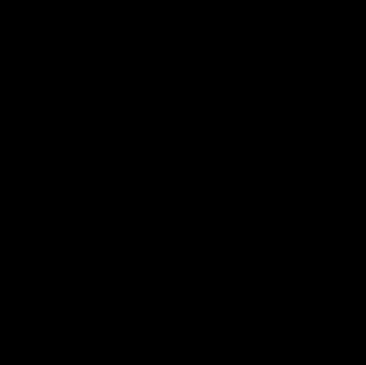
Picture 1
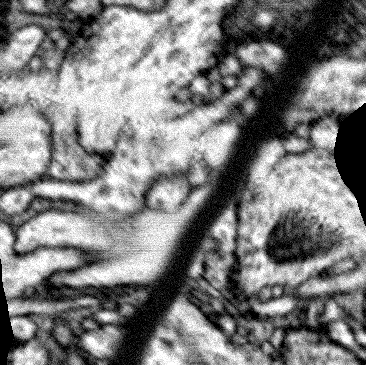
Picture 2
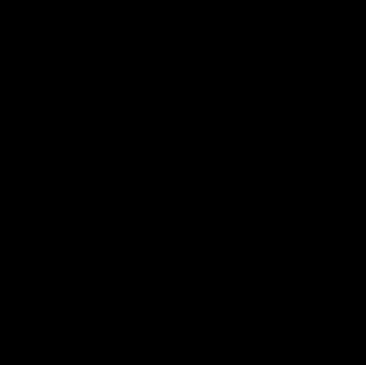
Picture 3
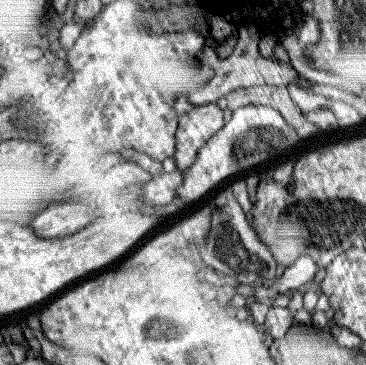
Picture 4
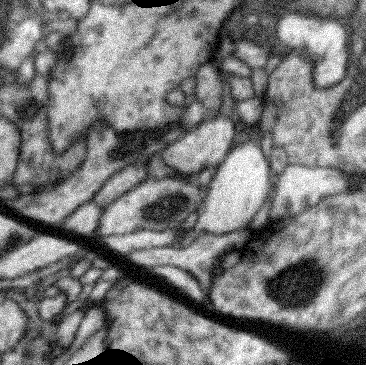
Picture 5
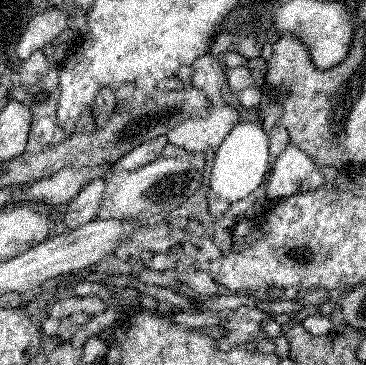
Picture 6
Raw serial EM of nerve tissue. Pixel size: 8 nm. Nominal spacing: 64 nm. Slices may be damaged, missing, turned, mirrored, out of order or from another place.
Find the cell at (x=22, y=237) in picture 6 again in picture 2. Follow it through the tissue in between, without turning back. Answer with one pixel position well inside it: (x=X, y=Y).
(x=58, y=228)

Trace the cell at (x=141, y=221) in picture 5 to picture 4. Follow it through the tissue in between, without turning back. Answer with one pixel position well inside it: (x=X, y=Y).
(x=260, y=131)

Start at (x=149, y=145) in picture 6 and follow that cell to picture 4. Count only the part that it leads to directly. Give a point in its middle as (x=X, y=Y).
(x=127, y=173)

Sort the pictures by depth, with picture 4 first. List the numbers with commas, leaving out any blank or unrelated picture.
4, 2, 5, 6

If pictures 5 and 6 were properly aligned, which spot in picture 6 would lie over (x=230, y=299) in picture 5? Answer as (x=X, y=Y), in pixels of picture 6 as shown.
(x=238, y=272)

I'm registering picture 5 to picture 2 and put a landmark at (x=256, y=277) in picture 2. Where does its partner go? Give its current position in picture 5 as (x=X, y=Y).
(x=251, y=310)

